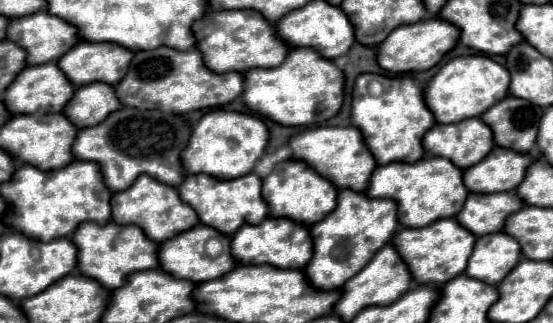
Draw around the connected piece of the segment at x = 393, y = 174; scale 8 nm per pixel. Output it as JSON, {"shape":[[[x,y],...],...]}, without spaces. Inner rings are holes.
{"shape":[[[423,157],[415,163],[389,163],[375,167],[365,191],[367,197],[393,199],[397,203],[397,221],[403,227],[427,227],[437,219],[455,217],[467,199],[461,169],[443,157]]]}

